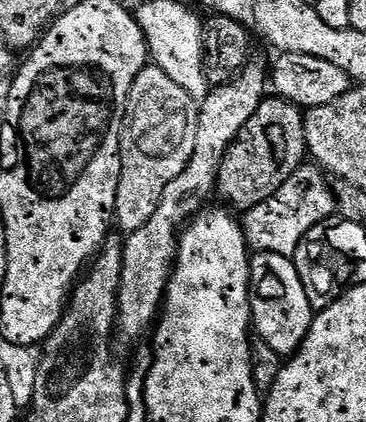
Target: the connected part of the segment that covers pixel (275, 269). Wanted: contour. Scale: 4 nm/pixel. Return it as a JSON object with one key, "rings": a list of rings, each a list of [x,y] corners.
{"rings":[[[256,252],[249,260],[249,314],[251,327],[264,346],[282,357],[292,357],[301,347],[313,324],[314,309],[307,301],[307,289],[299,281],[292,258],[288,255]]]}

